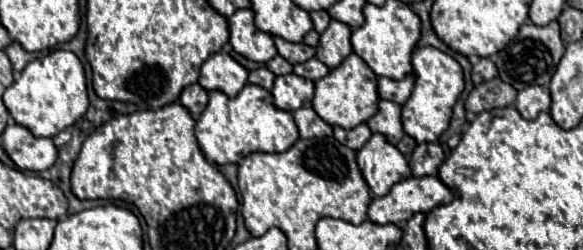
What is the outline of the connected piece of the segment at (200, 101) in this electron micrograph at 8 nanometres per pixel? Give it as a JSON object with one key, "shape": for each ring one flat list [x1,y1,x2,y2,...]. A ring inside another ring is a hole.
{"shape":[[198,83,188,85,188,87,182,91,178,103,184,105,184,107,190,111,190,115,192,115,194,119,198,119,200,113,204,111,206,103,208,103,208,91,202,89]]}

